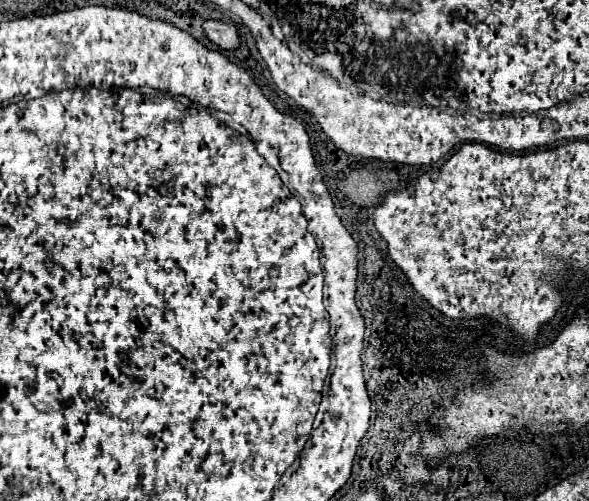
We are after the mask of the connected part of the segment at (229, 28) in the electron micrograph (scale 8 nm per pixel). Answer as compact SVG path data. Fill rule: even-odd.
M205 21L203 25L205 35L211 43L215 43L221 49L237 49L239 47L239 33L233 25L223 21Z

